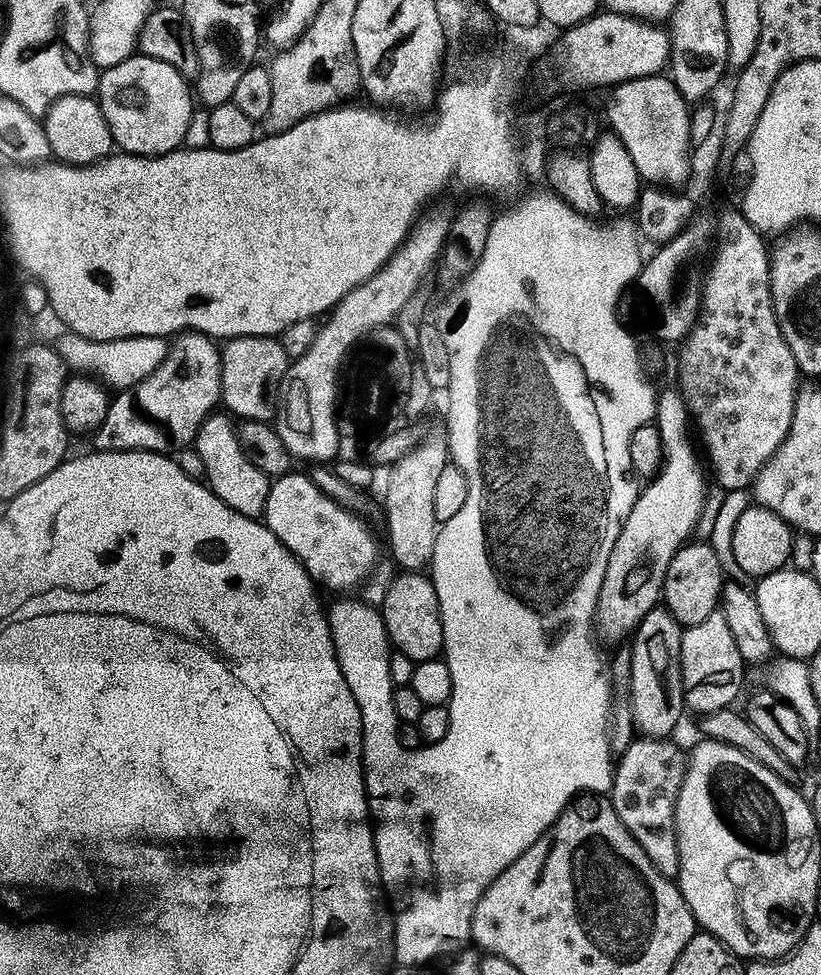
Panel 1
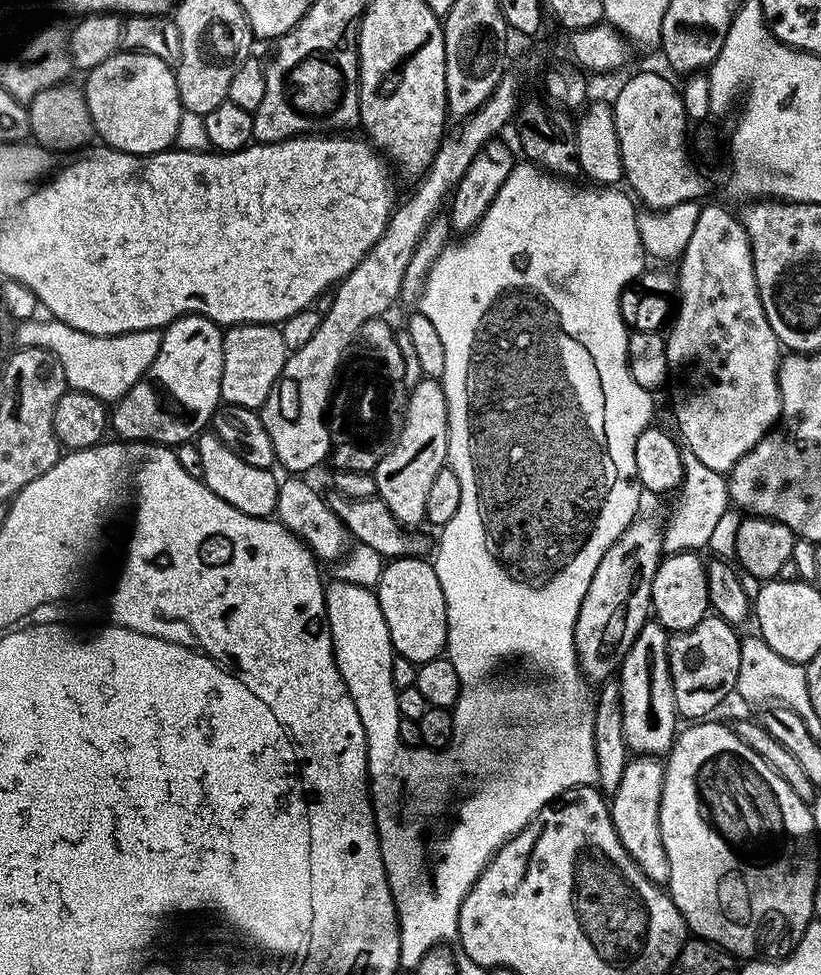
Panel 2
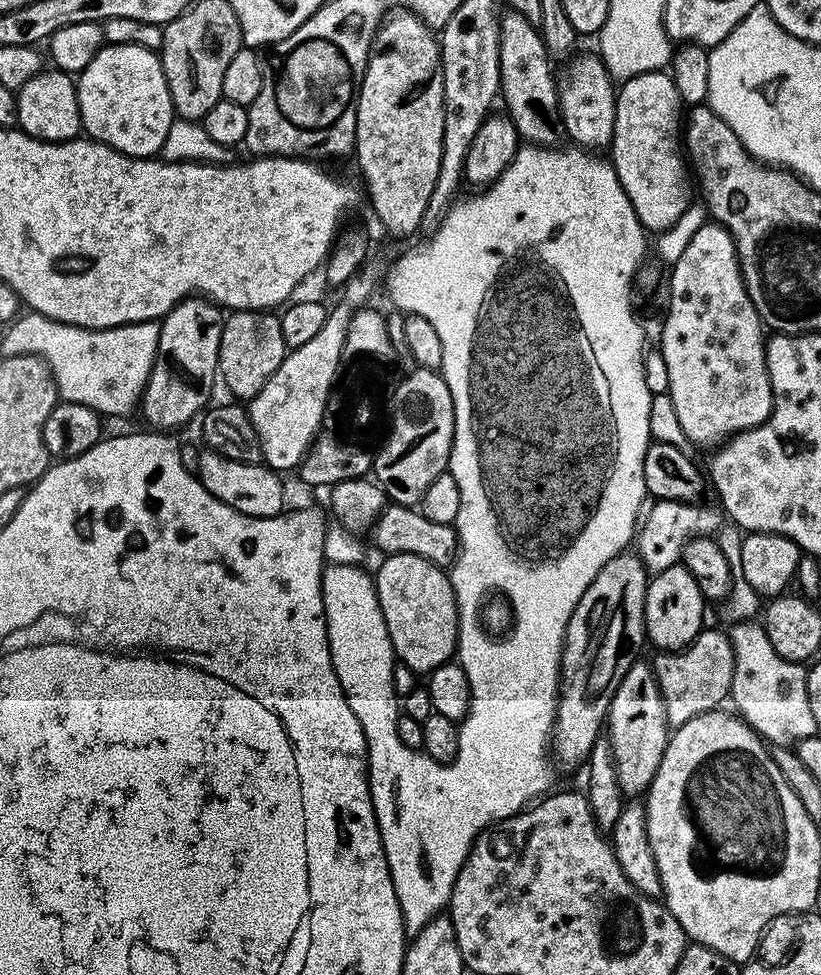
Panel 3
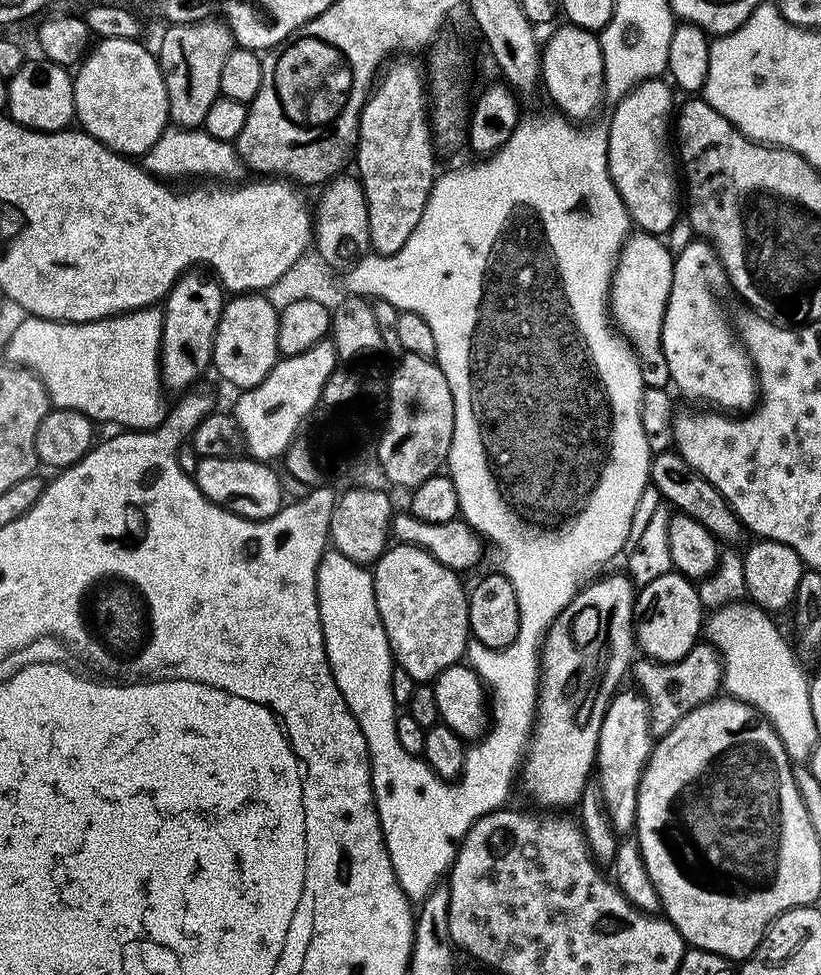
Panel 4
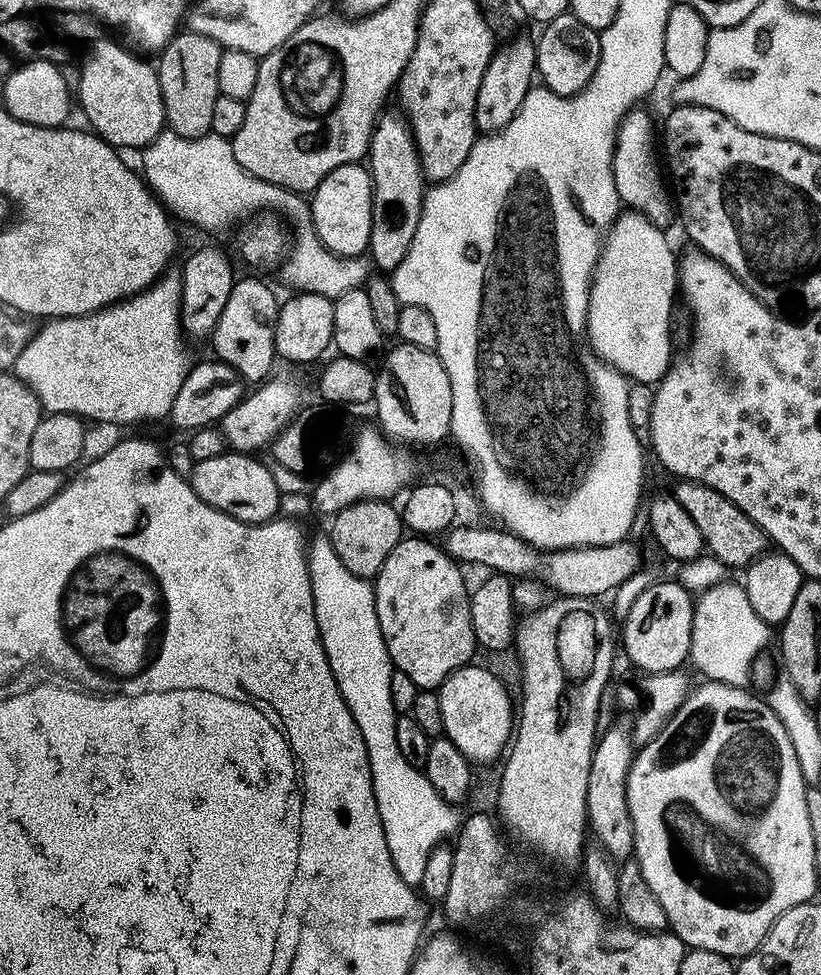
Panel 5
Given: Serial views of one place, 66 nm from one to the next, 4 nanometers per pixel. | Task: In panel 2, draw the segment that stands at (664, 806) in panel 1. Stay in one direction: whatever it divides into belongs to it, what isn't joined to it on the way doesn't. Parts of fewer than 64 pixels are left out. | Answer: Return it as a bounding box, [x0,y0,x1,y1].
[610,756,670,886]

